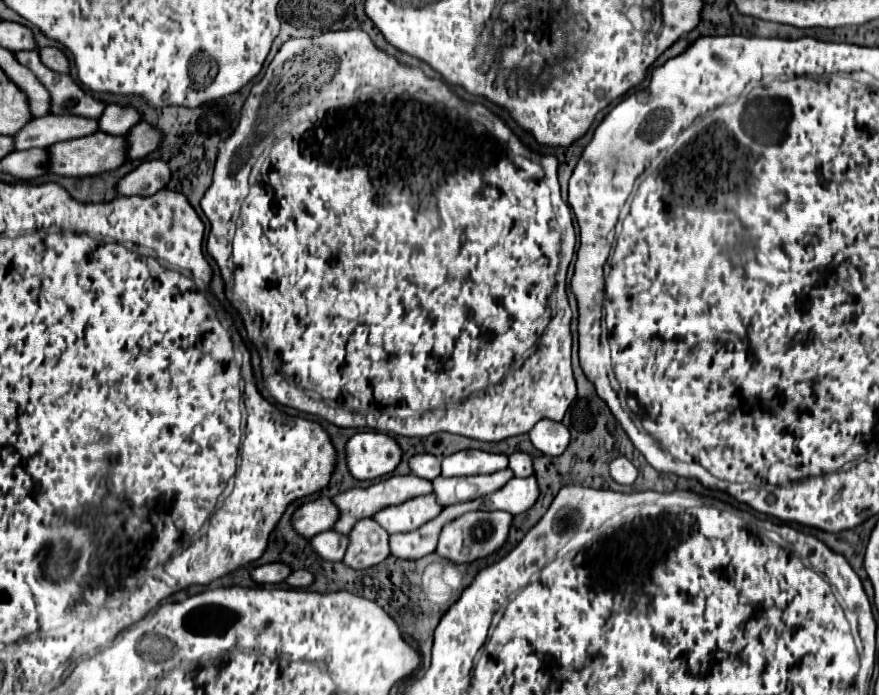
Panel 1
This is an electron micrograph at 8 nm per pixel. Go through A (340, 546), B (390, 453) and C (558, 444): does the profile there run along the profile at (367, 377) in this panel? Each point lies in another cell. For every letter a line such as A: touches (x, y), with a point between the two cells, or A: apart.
A: apart
B: touches (381, 431)
C: touches (544, 419)

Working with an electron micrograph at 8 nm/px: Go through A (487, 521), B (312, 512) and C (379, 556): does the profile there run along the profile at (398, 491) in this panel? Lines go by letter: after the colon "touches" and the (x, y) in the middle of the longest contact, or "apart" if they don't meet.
A: apart
B: touches (339, 512)
C: touches (358, 521)

